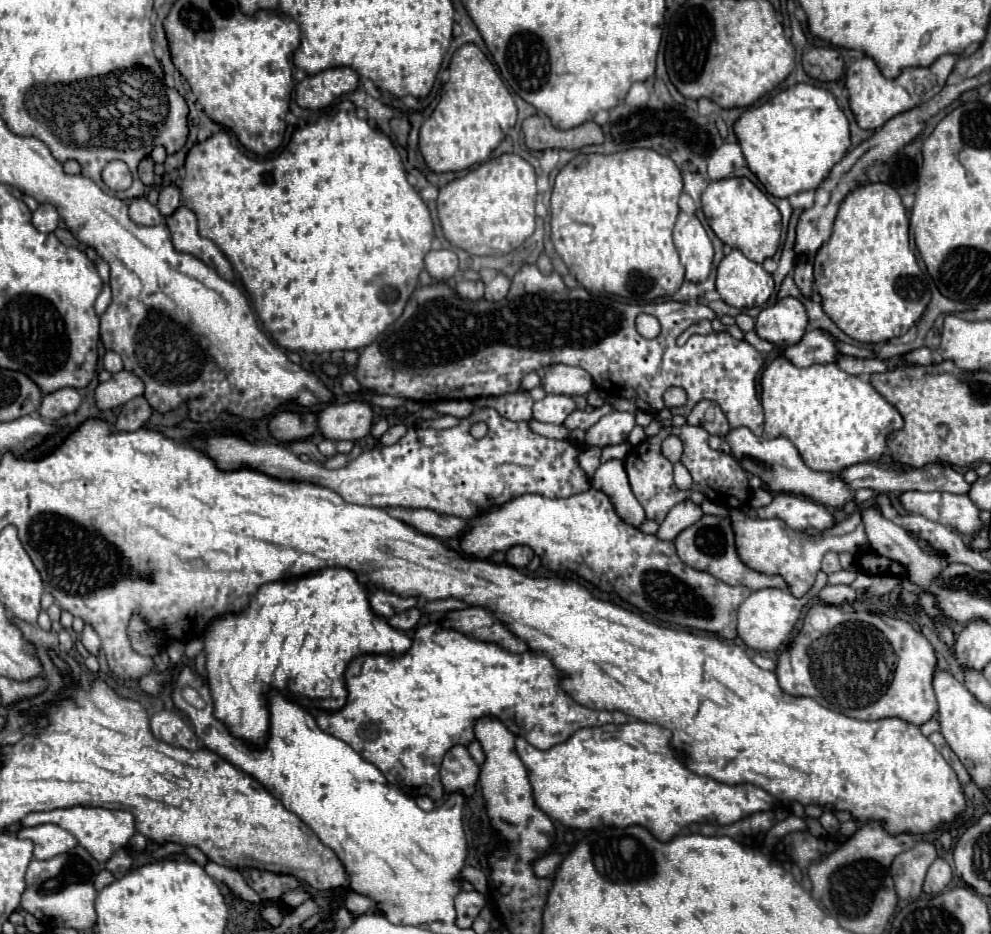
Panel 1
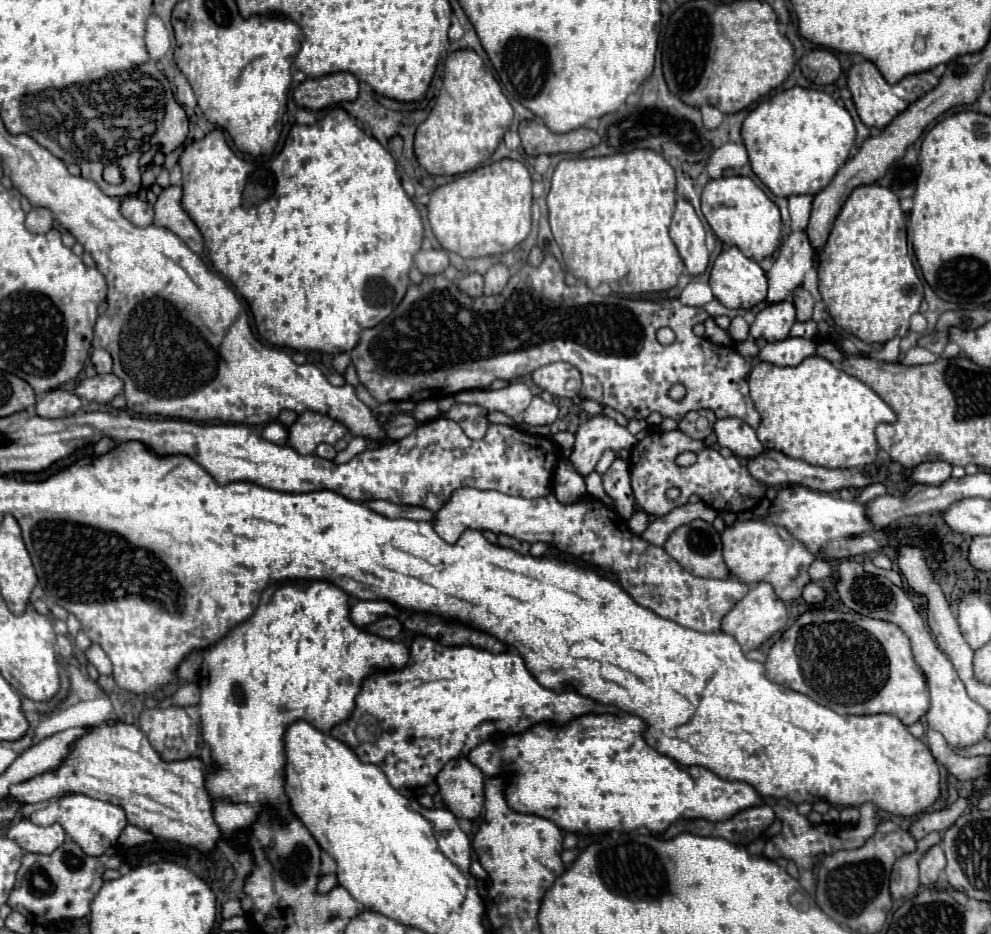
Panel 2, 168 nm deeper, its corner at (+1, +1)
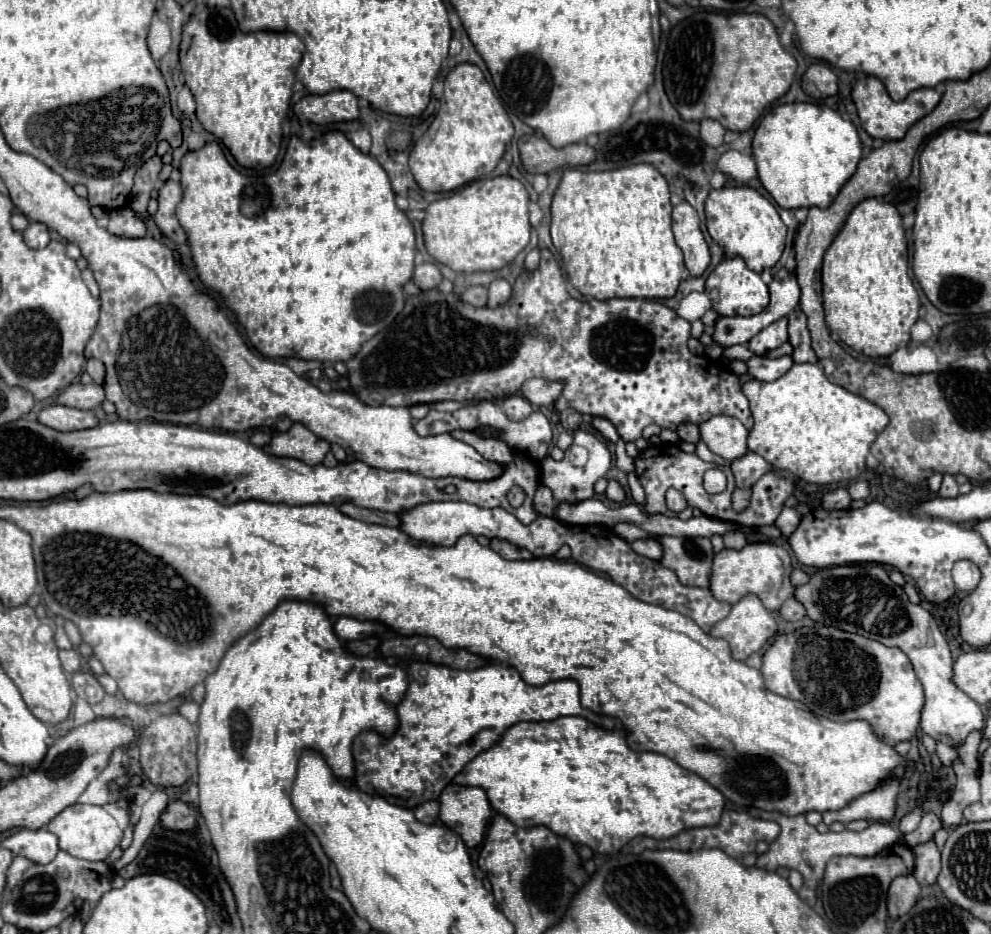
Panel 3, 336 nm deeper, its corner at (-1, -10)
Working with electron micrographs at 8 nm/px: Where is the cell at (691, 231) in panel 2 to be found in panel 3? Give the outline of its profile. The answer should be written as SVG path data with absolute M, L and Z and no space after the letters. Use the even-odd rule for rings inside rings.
M681 201L679 205L673 207L673 235L675 235L677 247L685 255L685 267L689 269L691 277L701 277L711 263L711 253L709 253L709 247L707 247L705 237L701 233L701 227L699 227L699 215L687 201Z

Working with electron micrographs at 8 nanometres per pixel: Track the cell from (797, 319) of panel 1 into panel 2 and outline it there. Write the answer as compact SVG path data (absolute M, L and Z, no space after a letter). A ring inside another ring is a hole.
M785 300L779 304L769 304L763 308L757 316L755 322L749 328L749 334L757 342L777 342L785 340L789 336L789 328L795 324L795 306L793 302Z

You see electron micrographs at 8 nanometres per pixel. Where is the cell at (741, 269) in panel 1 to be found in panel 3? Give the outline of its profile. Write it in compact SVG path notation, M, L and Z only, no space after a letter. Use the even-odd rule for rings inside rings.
M741 257L725 259L721 261L713 273L707 277L707 289L705 293L711 297L713 309L721 317L733 317L733 315L757 315L769 305L769 289L759 277L759 273L751 271Z

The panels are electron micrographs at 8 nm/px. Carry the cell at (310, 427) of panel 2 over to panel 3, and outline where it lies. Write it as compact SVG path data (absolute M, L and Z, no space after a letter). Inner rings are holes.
M293 423L289 431L277 433L271 443L265 447L267 453L275 453L277 457L295 457L307 465L319 465L331 445L317 437L301 423Z

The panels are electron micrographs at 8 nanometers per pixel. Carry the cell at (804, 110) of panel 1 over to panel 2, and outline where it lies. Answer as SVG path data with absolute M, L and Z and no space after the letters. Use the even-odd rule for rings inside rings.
M795 86L791 90L781 90L773 98L763 100L743 122L741 136L749 154L749 162L757 178L775 194L775 196L795 196L795 194L817 194L821 192L845 164L849 150L855 144L855 124L851 114L841 108L829 94L821 90L809 90Z

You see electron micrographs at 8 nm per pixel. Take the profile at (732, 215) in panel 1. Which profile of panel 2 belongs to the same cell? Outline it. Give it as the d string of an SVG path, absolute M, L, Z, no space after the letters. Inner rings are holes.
M731 176L709 180L701 194L701 212L715 236L727 244L737 246L755 262L771 256L781 244L781 214L767 194L747 176Z

